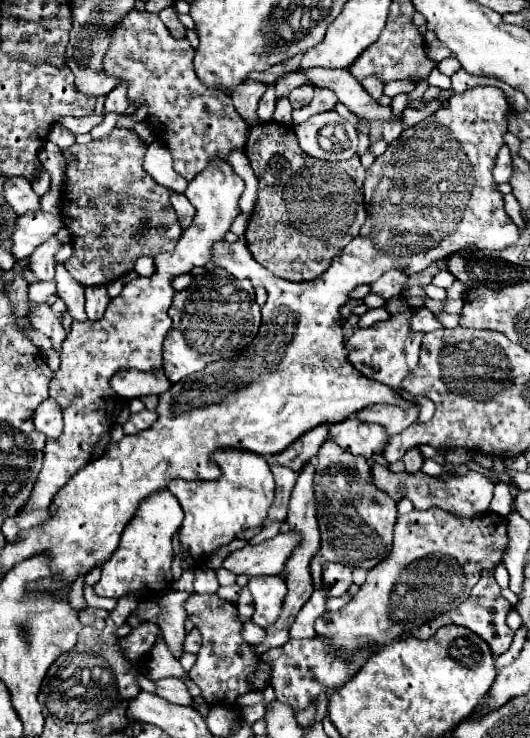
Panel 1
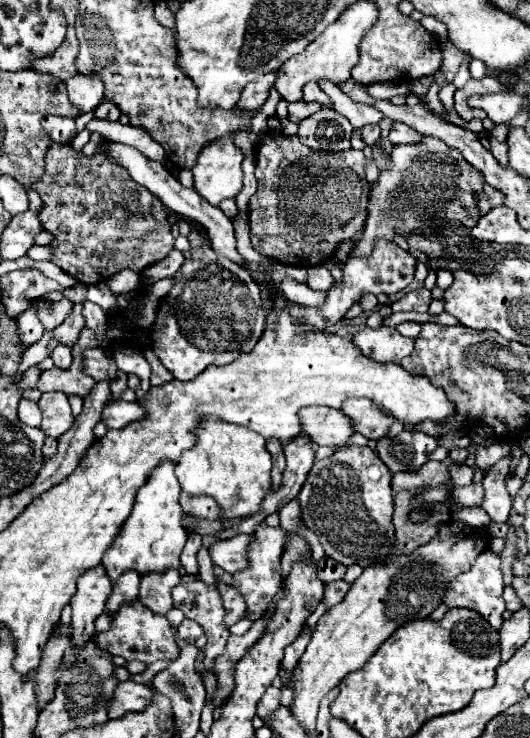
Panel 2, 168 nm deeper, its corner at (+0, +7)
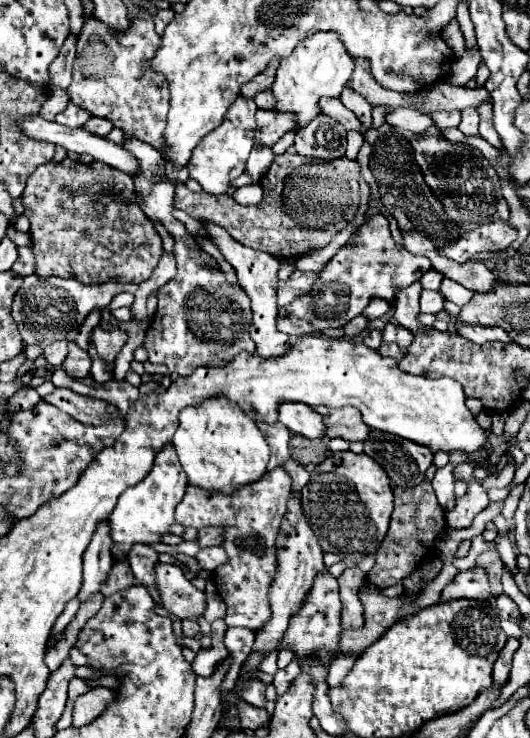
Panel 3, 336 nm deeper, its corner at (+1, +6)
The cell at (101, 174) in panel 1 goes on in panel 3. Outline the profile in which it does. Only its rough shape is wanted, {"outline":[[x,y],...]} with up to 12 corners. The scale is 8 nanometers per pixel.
{"outline":[[105,163],[41,165],[21,199],[35,273],[141,283],[163,255]]}

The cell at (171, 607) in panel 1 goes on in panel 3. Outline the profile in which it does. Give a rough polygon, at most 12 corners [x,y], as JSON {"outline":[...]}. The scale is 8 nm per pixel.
{"outline":[[133,545],[127,561],[145,587],[155,587],[157,551]]}

